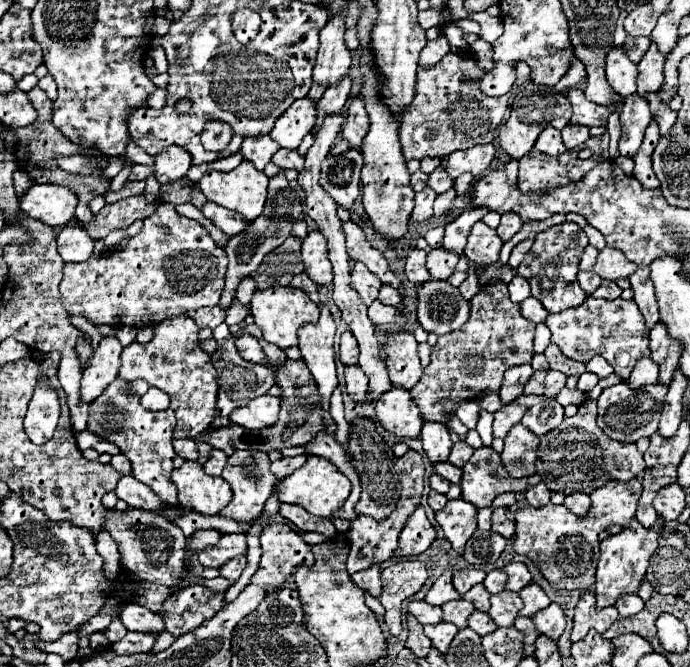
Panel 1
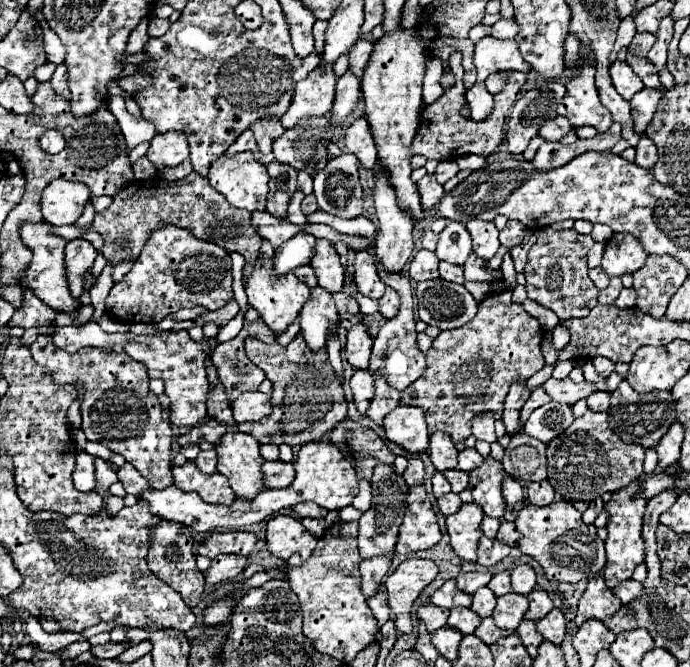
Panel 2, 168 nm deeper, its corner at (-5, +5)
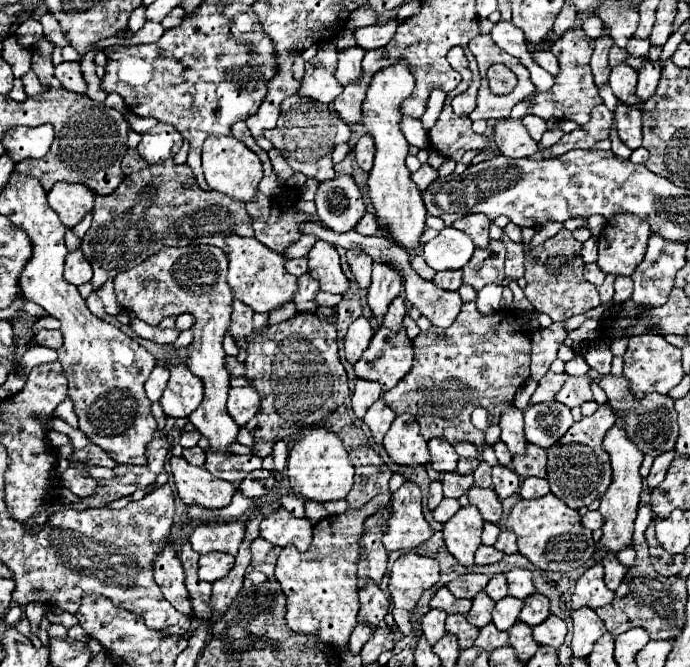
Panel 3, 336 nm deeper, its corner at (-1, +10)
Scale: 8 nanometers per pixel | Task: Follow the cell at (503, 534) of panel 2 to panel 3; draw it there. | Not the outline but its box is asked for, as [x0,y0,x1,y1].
[494,529,518,553]

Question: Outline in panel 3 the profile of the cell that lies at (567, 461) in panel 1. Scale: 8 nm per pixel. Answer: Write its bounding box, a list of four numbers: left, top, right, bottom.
[548,403,616,509]

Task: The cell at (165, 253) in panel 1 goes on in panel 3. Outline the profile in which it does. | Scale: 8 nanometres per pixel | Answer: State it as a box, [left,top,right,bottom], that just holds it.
[114,245,240,455]

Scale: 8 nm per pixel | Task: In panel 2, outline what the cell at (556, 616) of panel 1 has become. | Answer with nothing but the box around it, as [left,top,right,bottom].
[538,608,566,646]

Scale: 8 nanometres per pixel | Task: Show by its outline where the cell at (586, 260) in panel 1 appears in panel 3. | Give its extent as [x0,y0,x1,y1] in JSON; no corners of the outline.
[582,237,598,263]

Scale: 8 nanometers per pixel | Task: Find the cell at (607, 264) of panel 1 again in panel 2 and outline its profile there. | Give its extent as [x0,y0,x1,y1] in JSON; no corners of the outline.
[602,234,648,276]

